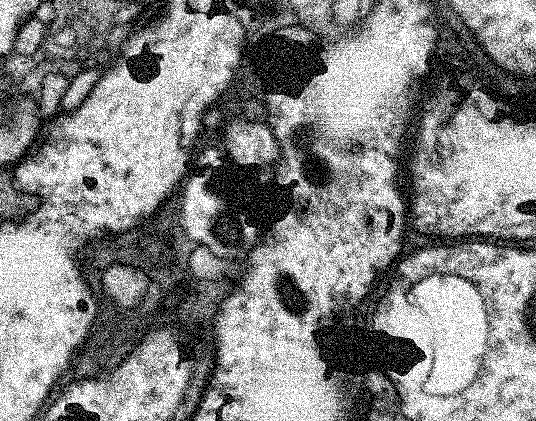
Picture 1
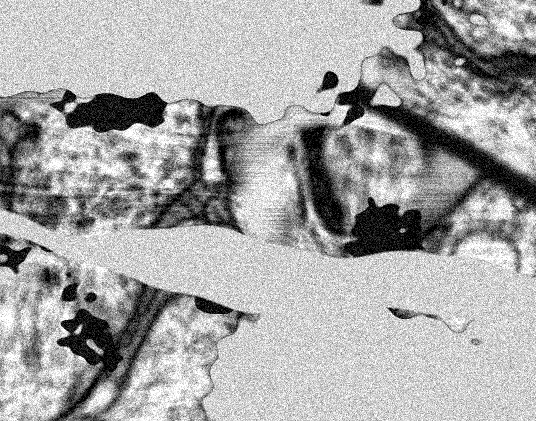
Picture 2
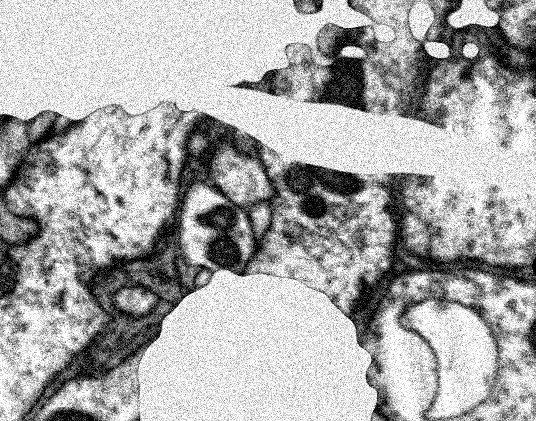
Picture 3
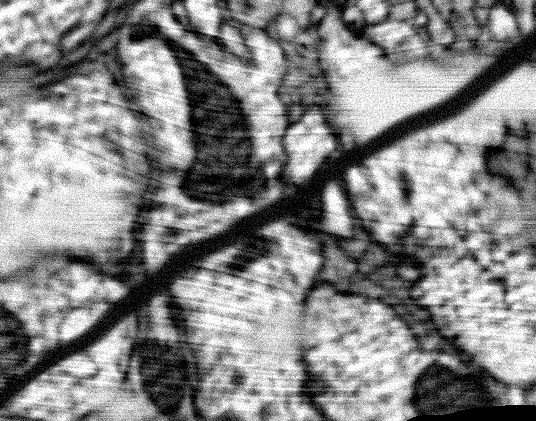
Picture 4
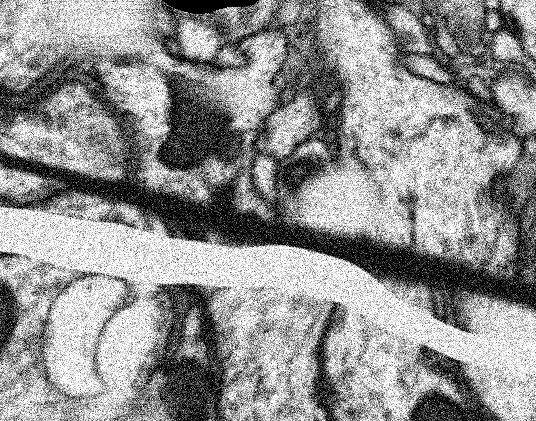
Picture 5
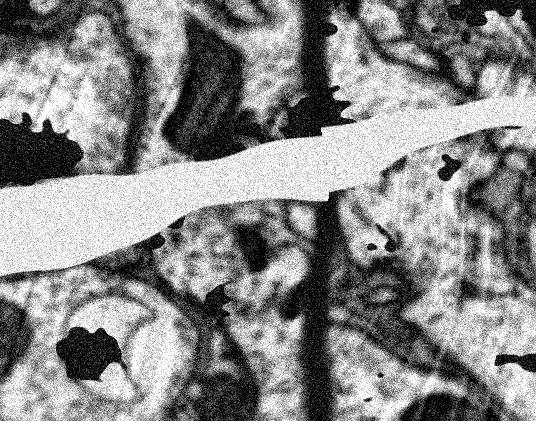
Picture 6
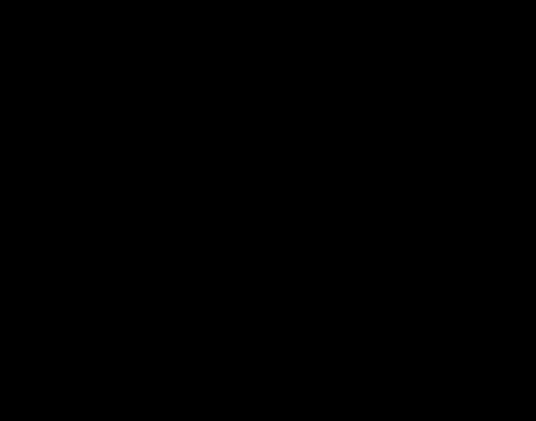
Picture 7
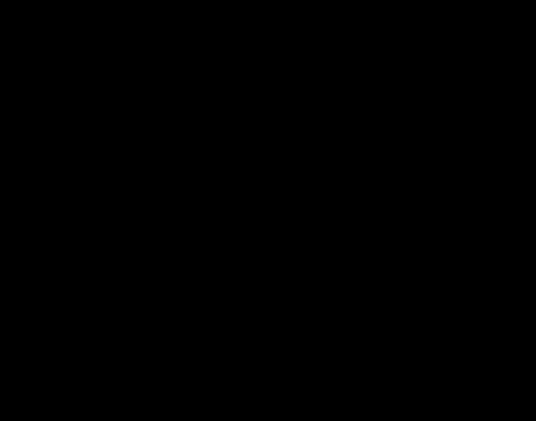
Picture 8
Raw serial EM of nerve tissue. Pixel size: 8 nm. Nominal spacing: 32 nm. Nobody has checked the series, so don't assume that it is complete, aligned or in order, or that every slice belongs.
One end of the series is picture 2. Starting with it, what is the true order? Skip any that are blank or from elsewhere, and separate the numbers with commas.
2, 4, 5, 6, 3, 1

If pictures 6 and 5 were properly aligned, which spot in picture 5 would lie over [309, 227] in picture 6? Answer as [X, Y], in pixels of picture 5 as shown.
[267, 187]

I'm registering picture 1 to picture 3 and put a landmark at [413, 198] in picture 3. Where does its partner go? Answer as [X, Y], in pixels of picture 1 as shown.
[422, 178]

